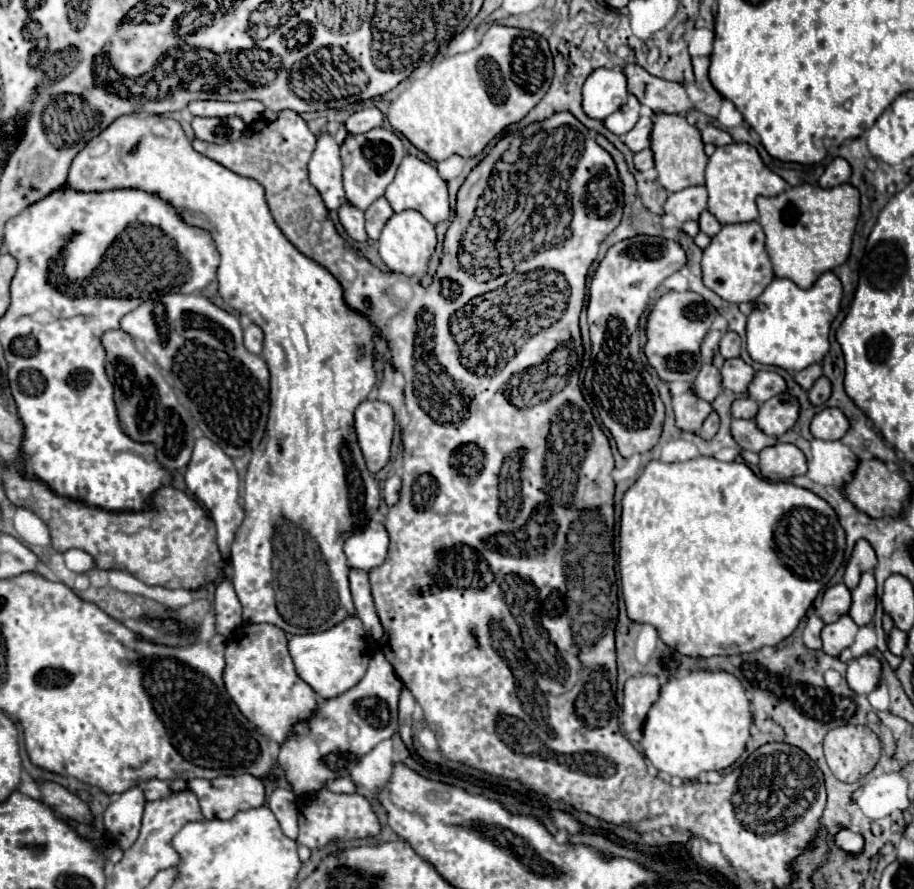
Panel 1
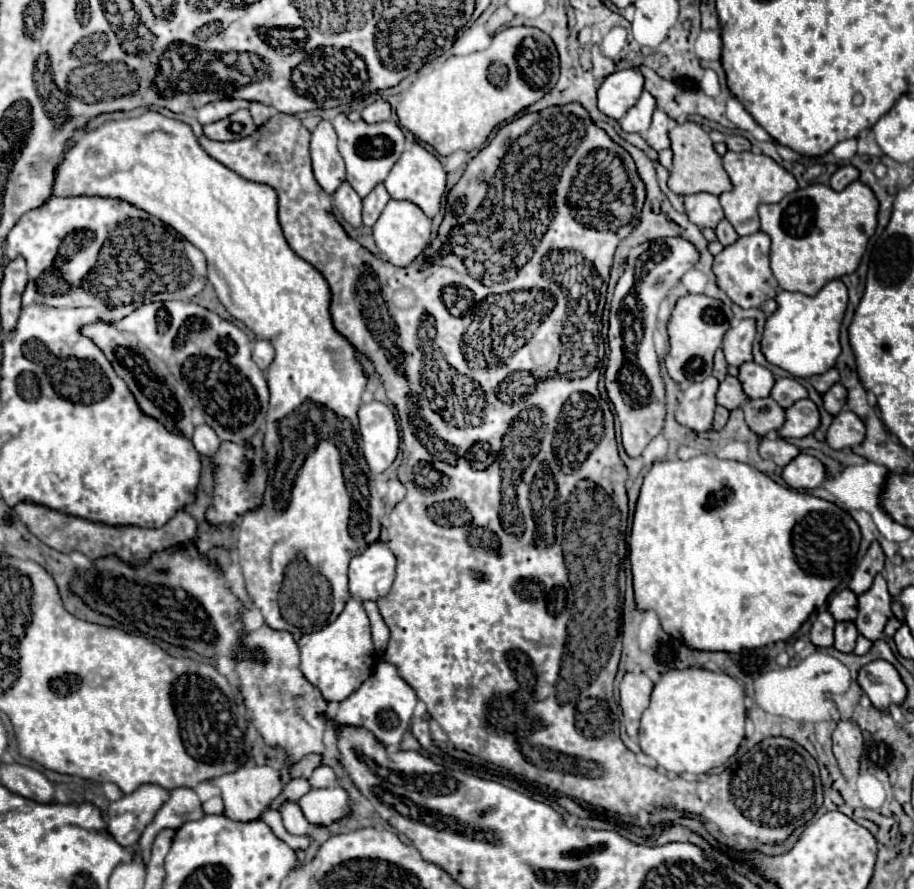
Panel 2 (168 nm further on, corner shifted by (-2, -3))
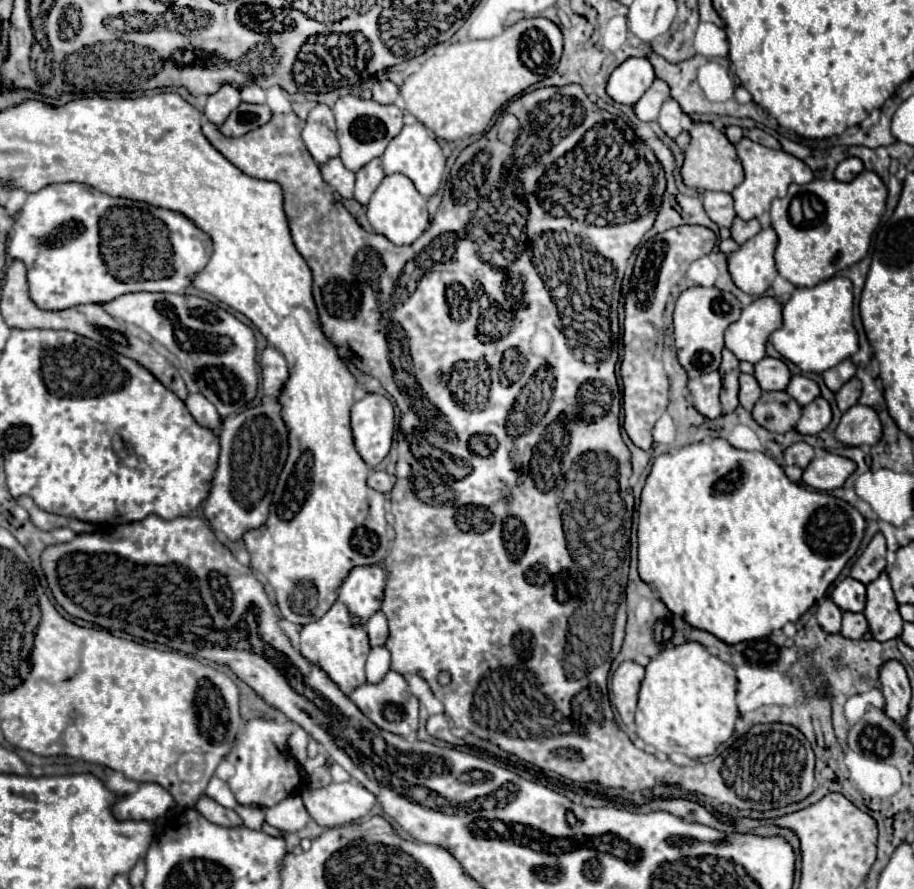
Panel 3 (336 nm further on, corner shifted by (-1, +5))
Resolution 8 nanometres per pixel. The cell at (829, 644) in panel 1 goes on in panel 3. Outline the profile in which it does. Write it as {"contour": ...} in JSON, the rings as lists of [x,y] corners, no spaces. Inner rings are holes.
{"contour":[[[843,612],[843,626],[841,634],[851,640],[861,640],[861,636],[867,632],[867,620],[863,614],[855,612]]]}

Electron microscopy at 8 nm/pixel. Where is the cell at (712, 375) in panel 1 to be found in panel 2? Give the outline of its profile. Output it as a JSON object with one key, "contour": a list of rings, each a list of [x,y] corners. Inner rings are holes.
{"contour":[[[726,376],[724,382],[720,382],[718,394],[716,394],[716,402],[728,410],[736,410],[740,408],[744,402],[748,400],[748,396],[742,390],[742,384],[738,378],[734,376]]]}

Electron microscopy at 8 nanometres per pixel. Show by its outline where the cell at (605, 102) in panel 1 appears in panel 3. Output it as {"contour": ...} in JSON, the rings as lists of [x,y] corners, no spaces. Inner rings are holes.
{"contour":[[[629,58],[613,70],[605,90],[613,102],[633,106],[653,80],[655,72],[647,58]]]}

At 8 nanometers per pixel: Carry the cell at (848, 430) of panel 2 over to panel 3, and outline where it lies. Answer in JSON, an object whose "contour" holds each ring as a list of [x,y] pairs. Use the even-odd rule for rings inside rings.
{"contour":[[[855,404],[839,420],[835,428],[835,440],[847,446],[873,446],[881,438],[881,422],[877,412],[869,406]]]}

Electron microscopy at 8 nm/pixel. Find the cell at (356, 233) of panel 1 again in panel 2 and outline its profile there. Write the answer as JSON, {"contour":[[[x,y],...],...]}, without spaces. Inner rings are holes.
{"contour":[[[348,182],[340,184],[340,188],[332,194],[332,200],[346,222],[350,222],[352,226],[362,226],[362,198]]]}

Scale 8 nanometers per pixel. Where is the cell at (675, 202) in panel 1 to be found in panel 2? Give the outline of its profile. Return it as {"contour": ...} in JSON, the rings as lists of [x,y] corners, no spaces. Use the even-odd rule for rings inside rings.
{"contour":[[[700,192],[700,194],[684,196],[684,206],[686,206],[686,214],[688,214],[690,222],[694,222],[698,226],[716,228],[718,222],[724,218],[720,200],[714,194]]]}

